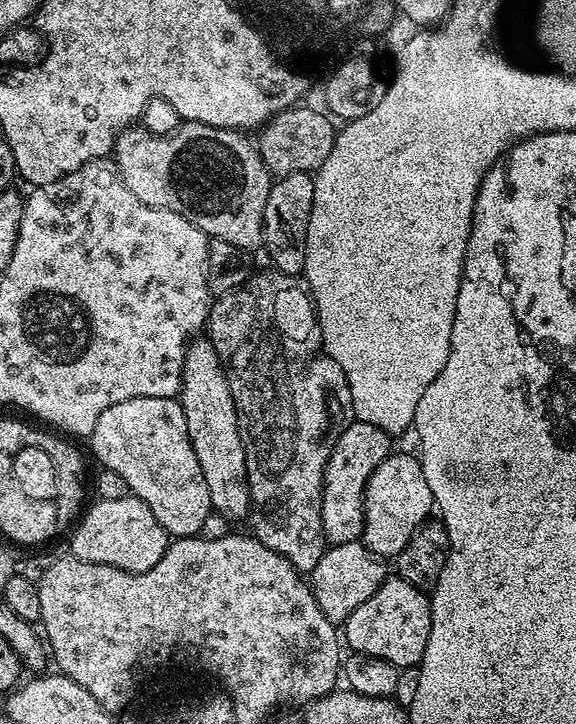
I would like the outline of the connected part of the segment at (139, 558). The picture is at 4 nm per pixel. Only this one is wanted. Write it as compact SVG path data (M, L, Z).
M131 494L126 498L113 500L97 499L95 503L92 509L89 507L79 517L71 533L71 555L86 562L98 562L127 572L150 570L150 566L154 566L154 562L162 558L170 543L170 537L162 522L158 522L158 518L150 514L150 506L146 506L146 502Z

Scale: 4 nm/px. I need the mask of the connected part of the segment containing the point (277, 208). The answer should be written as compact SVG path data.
M295 172L289 176L279 177L273 183L264 215L264 243L268 248L268 256L272 259L271 267L277 272L284 272L287 276L300 276L306 262L306 230L310 222L310 210L314 206L314 179L307 172Z

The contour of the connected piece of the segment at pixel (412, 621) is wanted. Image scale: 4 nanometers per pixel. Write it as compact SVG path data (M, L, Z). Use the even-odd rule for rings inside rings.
M396 574L393 575L393 580L392 577L385 579L380 589L370 594L370 598L366 598L366 602L362 602L362 606L358 606L358 610L354 610L354 614L350 614L350 618L344 621L342 640L347 647L348 644L352 647L353 653L382 658L399 669L415 668L424 656L424 647L430 638L431 629L432 601L429 593L423 588L410 586L410 582L406 582L399 574Z

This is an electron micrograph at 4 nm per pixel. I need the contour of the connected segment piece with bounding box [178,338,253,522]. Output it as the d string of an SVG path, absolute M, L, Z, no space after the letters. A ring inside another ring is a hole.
M196 338L185 347L178 399L182 406L182 414L186 414L186 430L190 434L190 446L194 446L198 466L202 466L202 478L206 478L206 490L210 490L210 502L213 509L219 515L228 517L229 521L236 522L236 520L242 519L247 514L248 508L250 512L253 507L252 496L248 492L246 454L244 453L244 443L240 437L234 398L230 394L230 386L224 373L224 364L220 360L218 350L214 350L211 340Z

